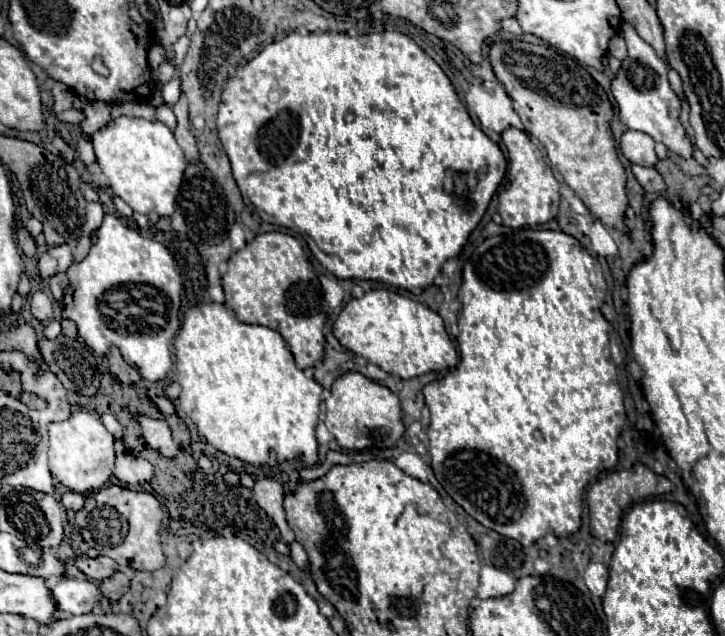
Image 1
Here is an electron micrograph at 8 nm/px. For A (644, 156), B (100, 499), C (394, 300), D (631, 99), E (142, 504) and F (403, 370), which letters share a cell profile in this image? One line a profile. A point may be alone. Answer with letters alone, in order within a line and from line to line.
A
B E
C F
D

